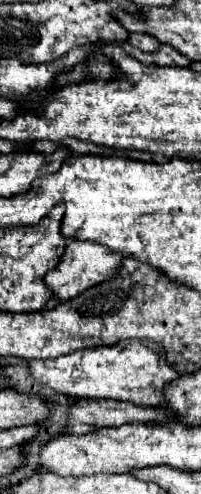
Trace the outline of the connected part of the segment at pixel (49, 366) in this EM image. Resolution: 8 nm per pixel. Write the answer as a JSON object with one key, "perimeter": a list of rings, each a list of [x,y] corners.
{"perimeter":[[[122,340],[114,346],[86,348],[84,352],[72,352],[58,356],[56,360],[30,360],[28,370],[38,384],[50,386],[58,394],[76,398],[112,398],[132,402],[136,406],[158,406],[162,404],[162,388],[168,380],[180,374],[158,354],[146,340]]]}

